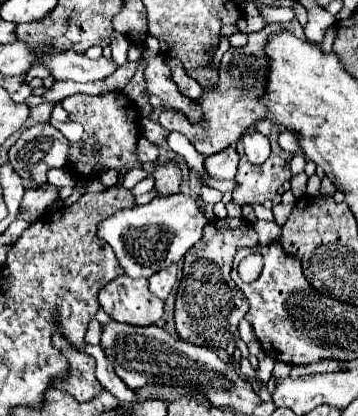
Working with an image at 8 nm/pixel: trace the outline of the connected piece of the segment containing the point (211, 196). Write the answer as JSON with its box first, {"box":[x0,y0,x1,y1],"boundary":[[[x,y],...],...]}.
{"box":[201,186,221,206],"boundary":[[[203,186],[201,188],[201,200],[203,200],[203,204],[205,206],[213,206],[215,202],[219,202],[221,200],[221,192],[219,190],[213,190],[213,188],[209,188],[209,186]]]}

